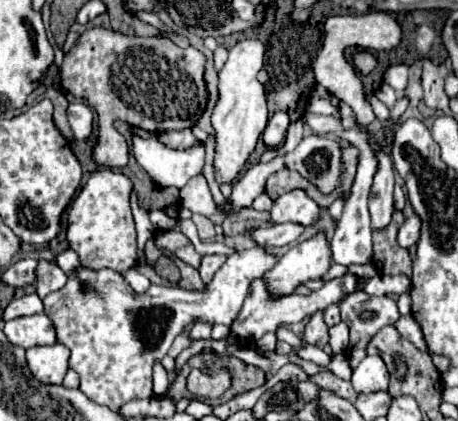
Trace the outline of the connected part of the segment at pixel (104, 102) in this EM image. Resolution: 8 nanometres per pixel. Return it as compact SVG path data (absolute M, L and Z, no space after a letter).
M93 27L85 31L75 47L65 55L61 65L61 87L75 97L85 97L85 101L95 107L103 117L121 119L129 125L141 127L145 131L171 131L193 127L207 103L207 89L203 81L205 57L201 51L187 47L177 47L167 37L127 37L103 27Z

